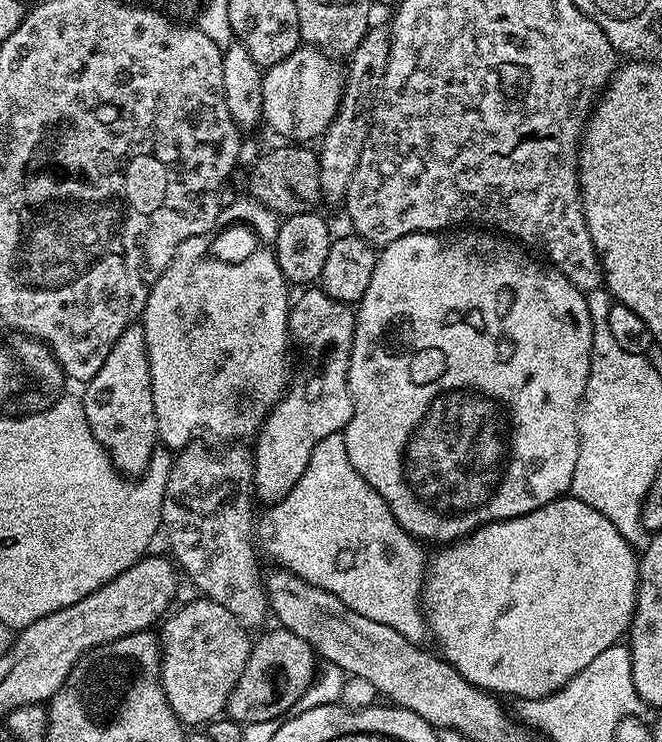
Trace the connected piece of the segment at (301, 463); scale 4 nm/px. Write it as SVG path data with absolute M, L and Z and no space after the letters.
M312 286L301 292L304 293L297 300L295 297L288 314L288 331L295 347L297 344L304 351L304 373L300 380L291 381L290 387L269 412L254 440L256 469L250 472L250 480L254 485L255 499L265 500L263 503L268 506L277 504L282 498L286 498L286 494L290 494L290 490L294 490L294 484L298 482L298 478L302 478L310 462L310 454L314 454L314 446L318 446L322 438L330 438L330 434L343 430L352 417L348 367L356 329L356 313L349 305L340 304L327 296L319 287Z

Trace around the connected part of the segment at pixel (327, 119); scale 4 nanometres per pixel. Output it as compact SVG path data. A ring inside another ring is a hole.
M301 46L282 62L263 73L263 123L269 124L288 142L312 142L323 136L330 126L344 92L344 76L325 53L311 46ZM312 140L312 141L308 141Z

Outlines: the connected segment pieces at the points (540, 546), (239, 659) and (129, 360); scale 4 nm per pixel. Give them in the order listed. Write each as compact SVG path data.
M552 500L525 516L495 520L439 551L427 565L422 589L427 627L433 637L439 632L472 632L472 664L480 664L480 680L496 680L488 672L496 672L504 660L488 652L496 648L496 640L488 636L488 620L492 612L508 616L508 698L537 700L564 688L602 650L621 643L632 626L640 573L638 553L614 530L614 522L581 500Z
M196 598L178 609L163 621L164 629L158 632L160 685L181 724L204 726L227 709L230 694L238 678L242 678L242 670L246 670L253 641L248 640L249 629L218 602Z
M137 322L122 330L122 338L114 342L114 350L110 350L106 362L102 362L102 370L87 380L83 388L86 422L90 422L94 438L98 438L108 451L117 472L125 478L143 476L152 460L152 451L158 446L150 358L143 323Z

